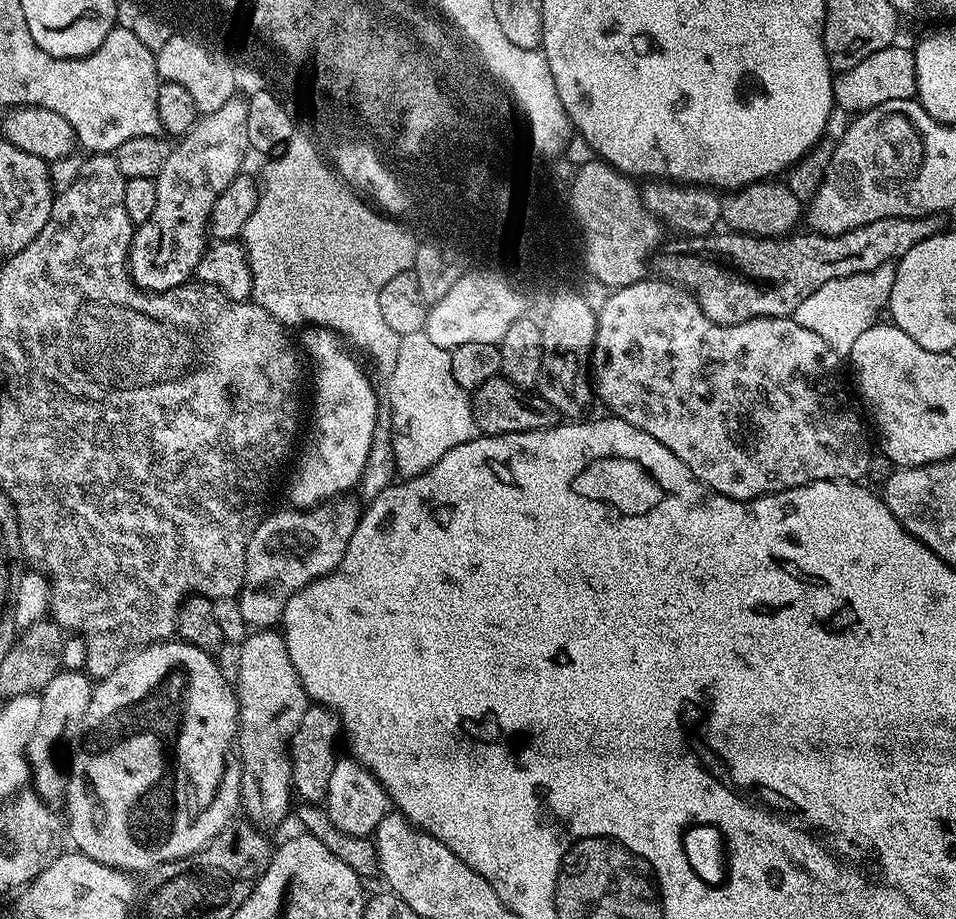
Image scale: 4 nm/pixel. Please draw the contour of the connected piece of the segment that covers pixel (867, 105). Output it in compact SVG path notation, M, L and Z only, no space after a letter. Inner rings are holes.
M893 46L883 48L870 58L862 58L858 66L839 73L835 77L832 89L836 95L834 104L837 109L851 114L869 112L874 106L882 106L882 102L895 100L911 100L916 95L916 53L911 47Z

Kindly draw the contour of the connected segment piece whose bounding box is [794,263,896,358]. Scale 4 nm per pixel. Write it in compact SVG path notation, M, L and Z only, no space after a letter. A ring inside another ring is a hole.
M884 264L878 270L866 274L854 274L846 278L838 278L826 282L826 286L818 286L810 298L806 298L794 314L798 326L806 326L806 330L814 330L830 350L834 350L842 358L851 357L854 342L872 324L881 319L887 309L890 290L894 286L896 264ZM881 312L881 316L880 316Z

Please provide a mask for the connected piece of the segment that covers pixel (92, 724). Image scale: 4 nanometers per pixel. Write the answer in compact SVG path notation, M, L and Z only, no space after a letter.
M173 638L159 644L133 652L128 659L114 670L107 678L93 687L90 706L86 706L86 714L79 717L80 737L72 748L72 772L67 773L68 790L66 793L66 832L74 843L75 851L94 858L94 862L102 862L111 868L119 868L129 874L147 873L160 864L171 860L181 860L198 850L202 850L219 832L237 819L240 799L240 753L238 751L238 729L240 726L240 707L236 704L233 685L224 677L224 672L215 664L209 653L198 650L193 644L186 644Z

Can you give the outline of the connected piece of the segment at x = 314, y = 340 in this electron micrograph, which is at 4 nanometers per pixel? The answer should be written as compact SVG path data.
M308 326L301 332L304 332L300 336L304 352L312 359L312 437L288 484L287 503L300 510L311 510L325 500L334 500L351 493L359 485L374 438L378 405L376 392L372 389L373 377L364 373L363 366L356 361L357 353L341 337L324 327Z

